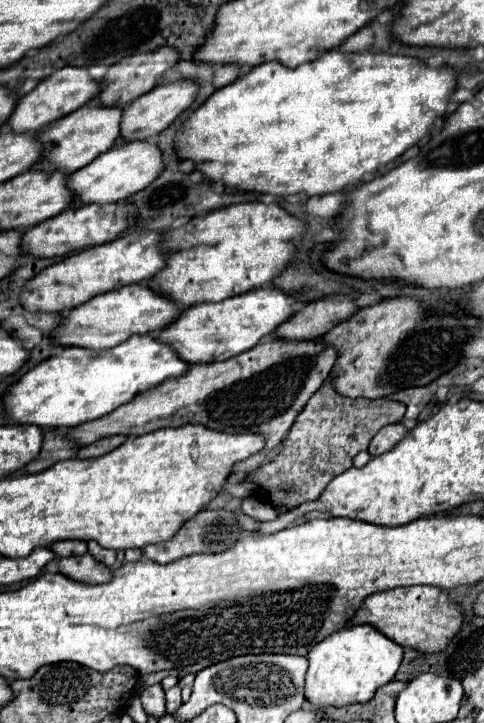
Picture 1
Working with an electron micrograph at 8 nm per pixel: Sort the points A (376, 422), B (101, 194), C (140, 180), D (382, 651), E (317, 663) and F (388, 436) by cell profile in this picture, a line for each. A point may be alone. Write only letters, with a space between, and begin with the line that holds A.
A
B C
D E
F

